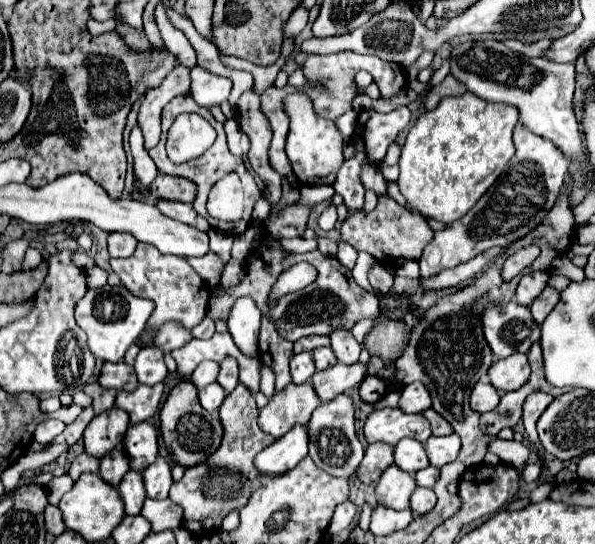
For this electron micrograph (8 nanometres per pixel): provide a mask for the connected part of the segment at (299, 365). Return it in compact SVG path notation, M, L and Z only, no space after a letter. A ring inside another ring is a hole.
M311 353L293 355L293 359L291 359L291 375L297 377L297 383L295 383L295 385L301 385L301 383L309 381L315 371L317 371L317 369L315 369L313 355L311 355Z

